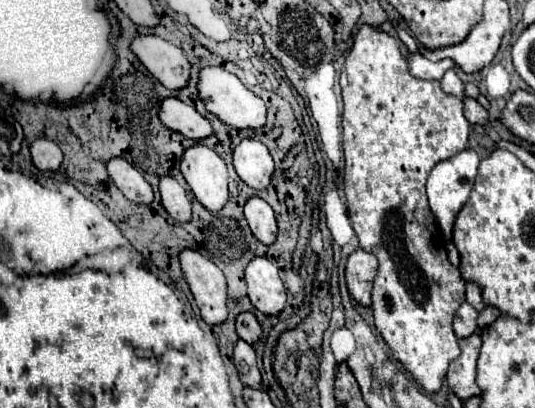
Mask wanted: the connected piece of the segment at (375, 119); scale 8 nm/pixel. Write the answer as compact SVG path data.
M368 24L360 26L354 36L354 46L340 74L340 86L344 98L342 136L346 156L346 206L362 250L372 252L378 258L378 272L372 290L374 326L392 350L392 356L414 376L414 380L426 392L438 392L448 372L448 364L460 356L452 320L466 298L466 286L458 268L448 262L440 228L428 208L424 180L428 168L432 168L436 160L446 160L466 148L470 122L462 114L464 102L442 92L440 82L414 78L400 50L400 40Z

